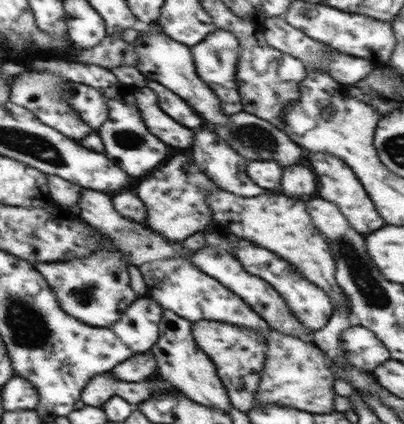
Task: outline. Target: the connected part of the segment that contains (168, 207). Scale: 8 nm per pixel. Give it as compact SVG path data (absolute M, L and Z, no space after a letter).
M185 150L183 156L177 154L171 160L168 158L161 167L141 180L136 188L137 192L145 192L142 197L147 216L141 223L165 241L173 243L182 243L192 234L205 230L205 226L213 221L211 209L205 204L205 194L217 190L217 186L197 168L189 156L191 152Z

